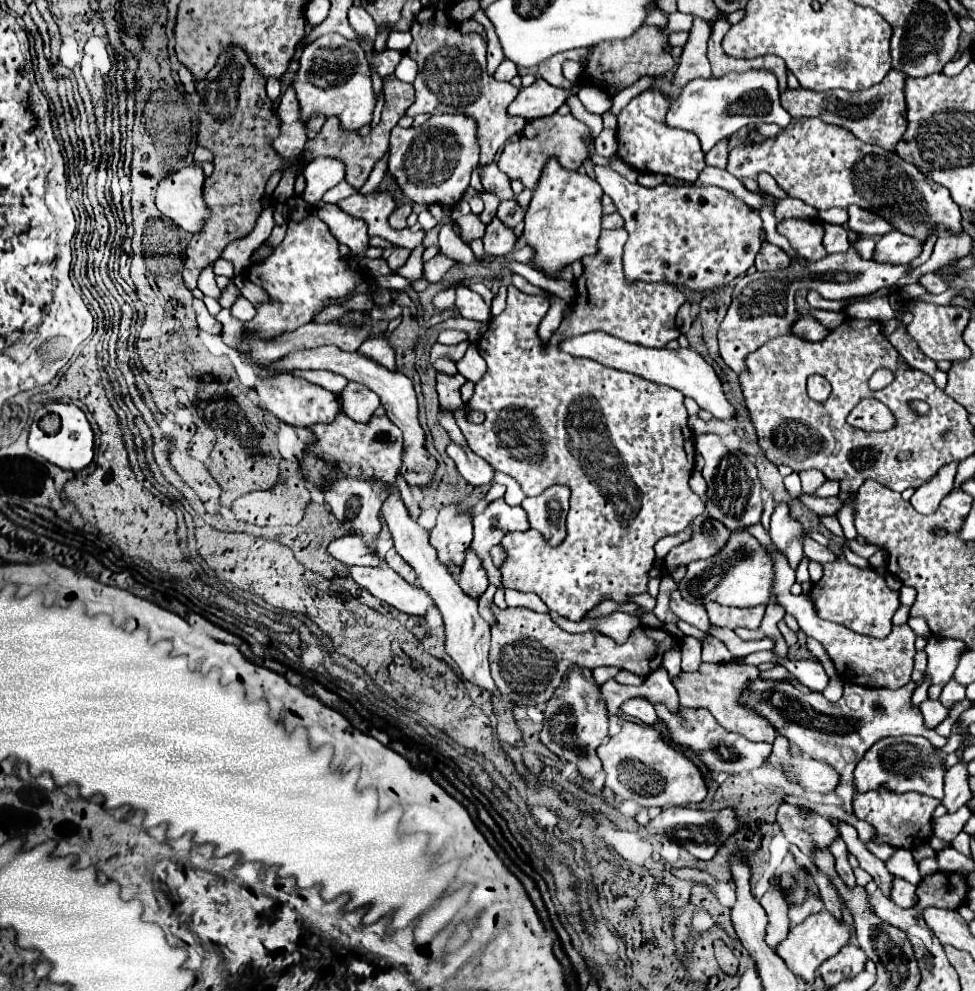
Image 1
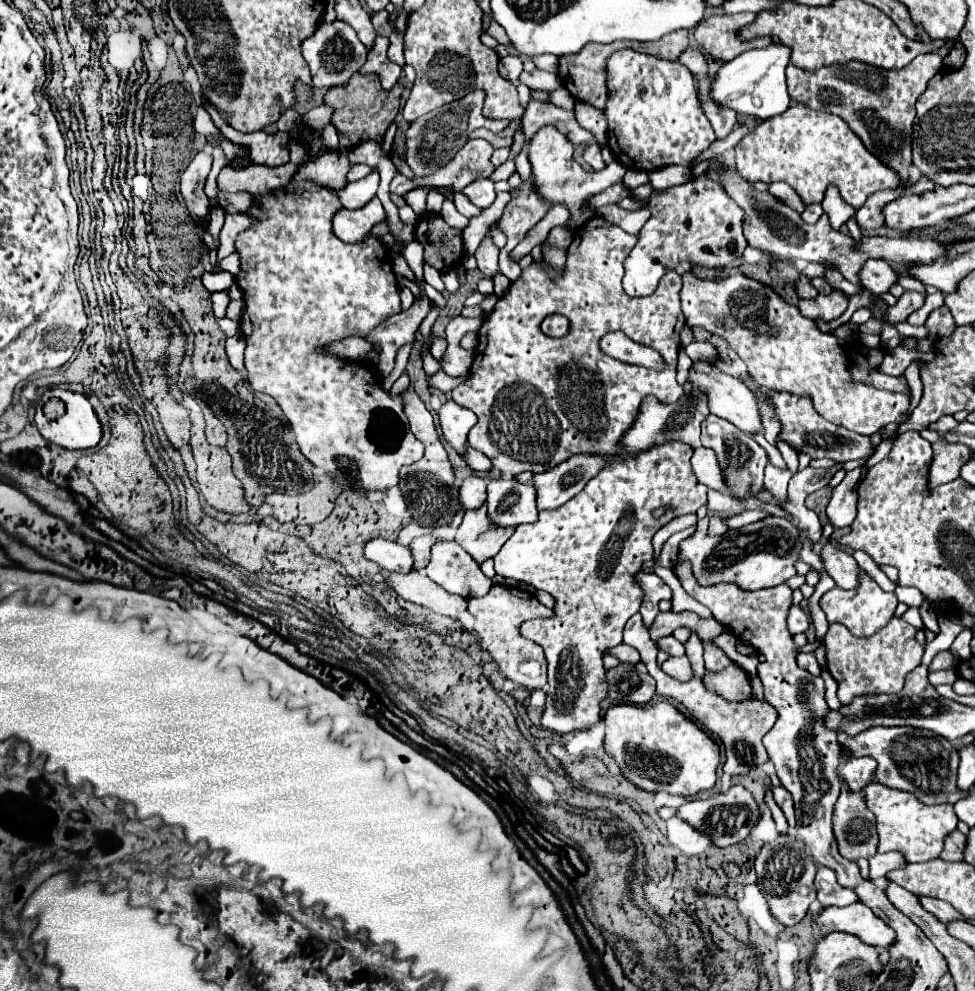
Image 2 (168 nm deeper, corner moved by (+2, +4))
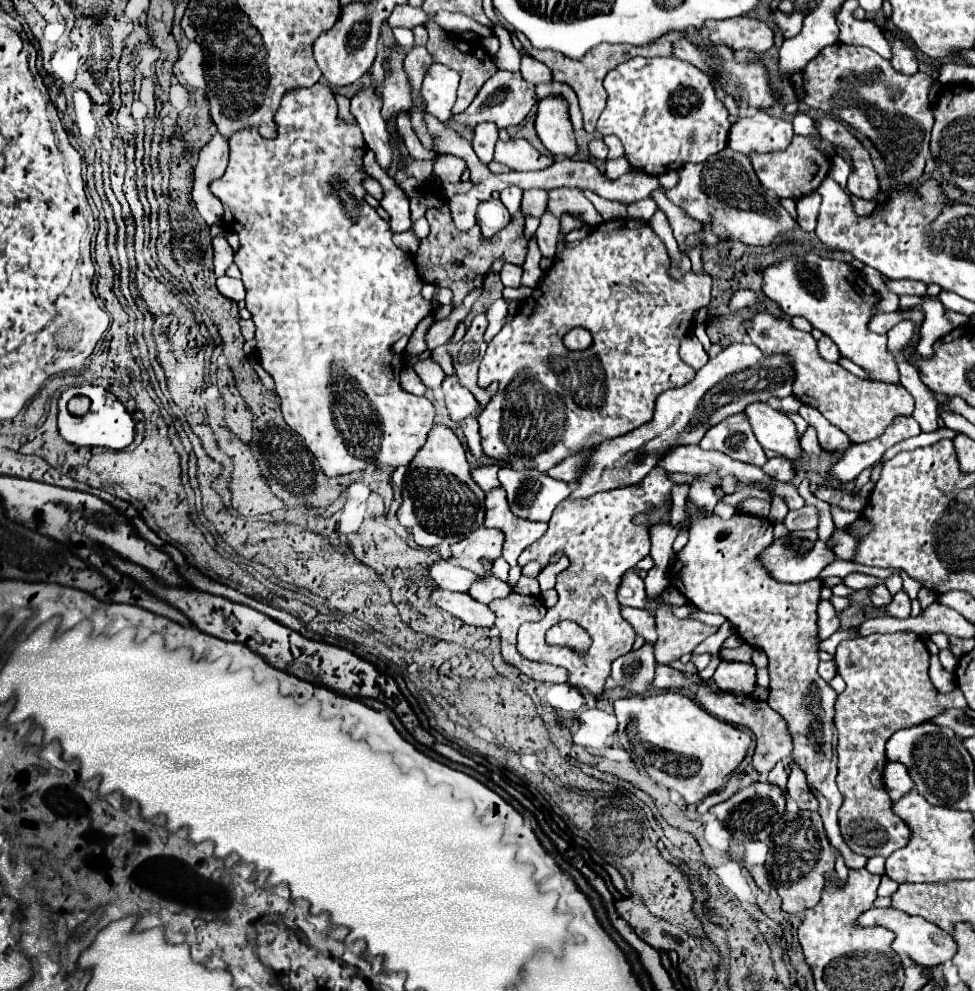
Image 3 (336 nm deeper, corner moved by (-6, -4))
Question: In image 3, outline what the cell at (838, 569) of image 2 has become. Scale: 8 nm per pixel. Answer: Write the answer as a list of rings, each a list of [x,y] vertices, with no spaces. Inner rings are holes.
[[[883,583],[871,585],[871,587],[867,587],[867,591],[869,591],[869,599],[871,599],[871,603],[873,603],[875,607],[885,605],[887,601],[891,601],[891,595],[889,595],[889,591],[887,591],[887,587],[885,587]]]

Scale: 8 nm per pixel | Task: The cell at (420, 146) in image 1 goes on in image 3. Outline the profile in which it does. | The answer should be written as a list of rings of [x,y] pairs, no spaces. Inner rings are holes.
[[[501,71],[501,73],[495,73],[495,77],[491,77],[481,87],[481,91],[473,99],[473,103],[461,115],[453,115],[447,121],[447,127],[451,127],[453,131],[457,131],[465,141],[473,141],[475,127],[479,123],[495,123],[499,129],[507,129],[511,125],[519,125],[527,117],[527,113],[531,111],[531,107],[535,103],[537,103],[537,99],[535,99],[535,87],[531,83],[527,83],[521,77],[521,73]]]

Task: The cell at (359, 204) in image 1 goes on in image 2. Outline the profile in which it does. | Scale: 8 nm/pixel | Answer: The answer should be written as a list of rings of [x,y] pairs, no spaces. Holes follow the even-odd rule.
[[[485,139],[469,141],[463,149],[459,149],[459,155],[429,175],[413,179],[407,175],[395,175],[391,181],[391,193],[405,195],[413,187],[453,187],[459,191],[475,179],[487,179],[493,173],[495,167],[491,165],[491,155],[493,147]]]

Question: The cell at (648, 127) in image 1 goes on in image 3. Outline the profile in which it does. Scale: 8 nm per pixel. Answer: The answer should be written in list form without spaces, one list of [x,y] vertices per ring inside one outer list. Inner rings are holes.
[[[633,57],[607,73],[605,89],[609,99],[599,117],[597,131],[601,135],[615,135],[621,139],[631,169],[639,169],[647,175],[659,175],[669,169],[681,169],[687,163],[703,163],[709,155],[727,147],[731,127],[729,113],[723,109],[723,105],[719,105],[719,101],[715,101],[715,91],[711,89],[709,77],[695,69],[695,65],[687,65],[677,57]]]

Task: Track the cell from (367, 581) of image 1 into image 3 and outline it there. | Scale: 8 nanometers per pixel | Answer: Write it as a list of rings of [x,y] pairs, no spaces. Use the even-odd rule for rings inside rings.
[[[433,589],[431,591],[431,603],[441,607],[443,611],[451,613],[453,617],[461,619],[467,625],[477,625],[477,627],[491,627],[493,625],[493,613],[487,605],[471,599],[467,593],[453,593],[453,591],[443,591],[443,589]]]

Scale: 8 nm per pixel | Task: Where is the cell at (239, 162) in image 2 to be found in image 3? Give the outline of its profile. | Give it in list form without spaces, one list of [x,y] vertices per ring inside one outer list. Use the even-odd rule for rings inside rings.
[[[317,83],[315,87],[291,91],[283,97],[281,109],[277,111],[277,137],[265,139],[255,129],[243,129],[241,133],[235,133],[235,137],[229,141],[231,155],[225,175],[219,181],[211,183],[211,191],[221,199],[223,203],[223,223],[227,229],[235,231],[239,235],[241,247],[235,255],[235,265],[239,267],[243,275],[243,283],[247,289],[247,309],[253,313],[255,323],[255,339],[257,339],[257,357],[261,367],[273,377],[275,381],[275,393],[279,395],[283,419],[287,425],[297,431],[305,439],[305,447],[315,455],[319,467],[327,477],[333,477],[333,473],[351,473],[351,471],[363,471],[369,463],[375,463],[377,467],[407,467],[409,461],[417,455],[417,451],[423,447],[425,437],[433,425],[433,409],[421,409],[421,417],[405,417],[411,413],[411,409],[375,409],[373,407],[373,393],[403,393],[399,385],[399,373],[405,367],[403,355],[393,355],[391,345],[383,345],[387,353],[367,353],[371,351],[371,345],[375,343],[395,343],[403,335],[411,335],[417,327],[417,323],[431,313],[431,303],[421,299],[421,281],[417,281],[417,267],[413,257],[407,251],[401,251],[391,241],[391,229],[387,221],[383,221],[373,207],[363,203],[365,189],[361,187],[361,179],[365,175],[363,171],[363,153],[365,153],[365,141],[355,125],[345,125],[337,119],[337,101],[335,95],[327,85]]]

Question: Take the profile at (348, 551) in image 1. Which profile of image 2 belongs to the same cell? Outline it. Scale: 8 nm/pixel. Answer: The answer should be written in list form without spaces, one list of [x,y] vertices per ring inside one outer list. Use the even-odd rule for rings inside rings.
[[[371,539],[365,543],[365,557],[379,563],[391,573],[409,573],[413,571],[411,549],[387,539]]]

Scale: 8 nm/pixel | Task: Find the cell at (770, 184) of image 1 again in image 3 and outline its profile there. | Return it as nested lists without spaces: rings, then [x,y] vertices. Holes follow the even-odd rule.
[[[811,193],[811,195],[801,197],[801,199],[797,201],[797,221],[799,221],[801,229],[805,229],[805,231],[815,231],[817,213],[819,213],[819,203],[821,203],[819,193]]]

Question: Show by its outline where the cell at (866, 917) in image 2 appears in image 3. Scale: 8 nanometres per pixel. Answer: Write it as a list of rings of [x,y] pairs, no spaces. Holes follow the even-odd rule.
[[[887,907],[887,909],[869,909],[855,921],[855,925],[857,927],[867,927],[867,925],[873,927],[875,925],[875,927],[889,929],[895,935],[895,939],[891,943],[891,949],[895,953],[905,953],[909,959],[913,959],[915,963],[925,965],[925,967],[931,967],[935,963],[943,963],[943,961],[951,959],[955,955],[955,949],[957,949],[953,937],[949,937],[949,933],[939,929],[935,923],[925,921],[923,917],[911,917],[911,915],[907,915],[903,911],[897,911],[897,909],[891,909],[891,907]]]

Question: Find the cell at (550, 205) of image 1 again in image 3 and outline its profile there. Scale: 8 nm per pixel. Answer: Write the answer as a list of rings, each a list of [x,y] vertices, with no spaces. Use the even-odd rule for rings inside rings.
[[[547,97],[539,101],[537,107],[535,131],[545,149],[553,155],[553,159],[575,159],[579,147],[567,115],[567,103],[561,97]]]

